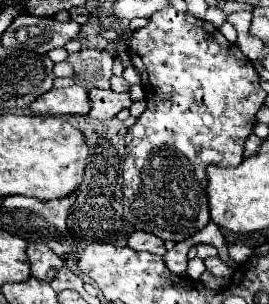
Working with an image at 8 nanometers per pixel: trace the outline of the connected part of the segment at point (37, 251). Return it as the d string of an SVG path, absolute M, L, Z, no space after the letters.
M40 242L28 244L28 258L30 258L32 276L46 282L54 280L58 270L64 266L64 260L46 244L40 244Z

